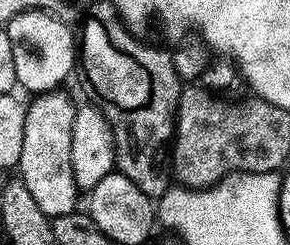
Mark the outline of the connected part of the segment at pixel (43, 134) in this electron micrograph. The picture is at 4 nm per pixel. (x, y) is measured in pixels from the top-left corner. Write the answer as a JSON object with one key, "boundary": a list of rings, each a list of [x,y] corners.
{"boundary":[[[60,89],[38,93],[28,103],[23,128],[23,156],[19,176],[27,184],[35,204],[50,220],[72,214],[78,209],[79,191],[71,172],[71,124],[75,124],[77,106]]]}

